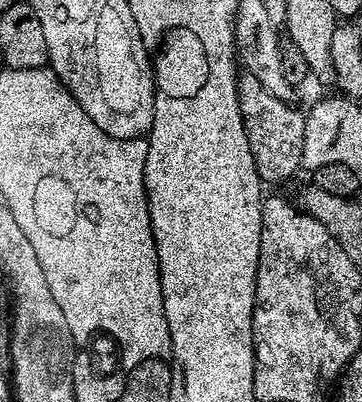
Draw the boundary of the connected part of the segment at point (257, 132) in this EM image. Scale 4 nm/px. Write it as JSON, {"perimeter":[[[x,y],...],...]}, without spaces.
{"perimeter":[[[244,73],[239,78],[239,103],[241,104],[241,116],[245,124],[245,132],[251,141],[251,151],[257,164],[257,172],[264,183],[287,182],[295,173],[300,173],[303,165],[303,149],[305,148],[305,124],[307,123],[306,113],[289,102],[283,102],[273,92],[265,92],[261,84],[249,73]]]}

